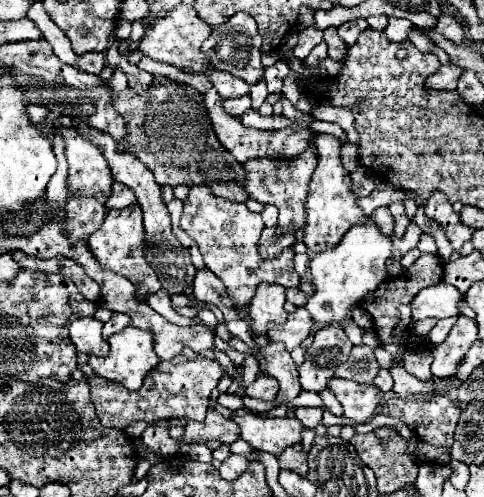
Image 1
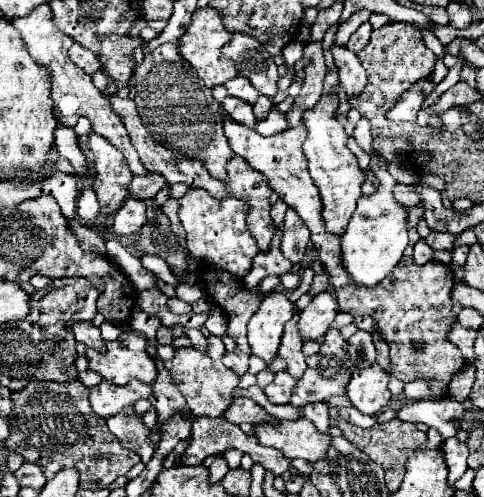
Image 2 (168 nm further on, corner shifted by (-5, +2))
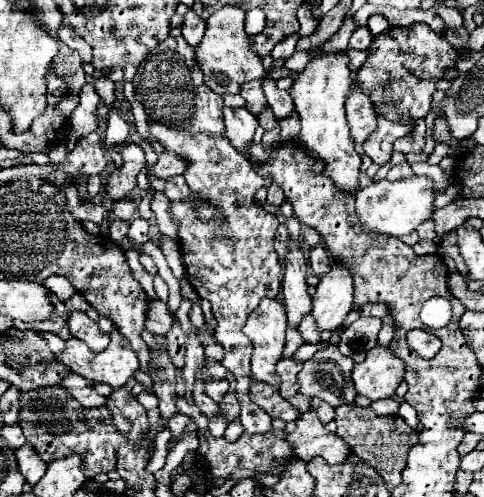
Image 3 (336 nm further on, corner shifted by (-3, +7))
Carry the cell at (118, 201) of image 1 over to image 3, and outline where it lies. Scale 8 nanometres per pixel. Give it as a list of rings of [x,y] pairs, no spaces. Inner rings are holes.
[[[165,151],[163,155],[159,155],[159,161],[151,167],[151,175],[159,179],[169,179],[175,175],[183,175],[187,167],[189,167],[189,161],[185,157]]]

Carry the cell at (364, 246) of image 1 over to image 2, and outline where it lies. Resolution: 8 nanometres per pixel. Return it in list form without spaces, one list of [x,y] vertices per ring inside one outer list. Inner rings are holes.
[[[373,152],[371,154],[371,172],[379,178],[381,186],[375,194],[371,196],[361,196],[357,202],[357,210],[353,212],[353,218],[347,226],[347,232],[341,236],[341,264],[345,272],[349,274],[349,280],[355,286],[375,286],[379,284],[391,270],[393,266],[403,258],[403,250],[407,248],[407,226],[405,226],[405,208],[393,198],[393,176],[389,174],[389,160],[385,160],[381,154]]]

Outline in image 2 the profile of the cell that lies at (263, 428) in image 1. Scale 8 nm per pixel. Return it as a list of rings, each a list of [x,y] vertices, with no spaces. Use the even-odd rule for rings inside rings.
[[[307,418],[259,422],[253,426],[253,432],[263,446],[271,446],[291,460],[305,458],[317,462],[325,456],[331,442],[331,436],[317,432],[313,422]]]

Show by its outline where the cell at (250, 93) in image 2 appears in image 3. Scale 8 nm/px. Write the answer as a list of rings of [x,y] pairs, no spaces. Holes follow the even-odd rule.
[[[249,81],[241,87],[241,97],[247,101],[247,109],[253,113],[253,115],[259,115],[267,109],[267,99],[263,95],[263,89],[261,89],[261,83],[259,81]]]

